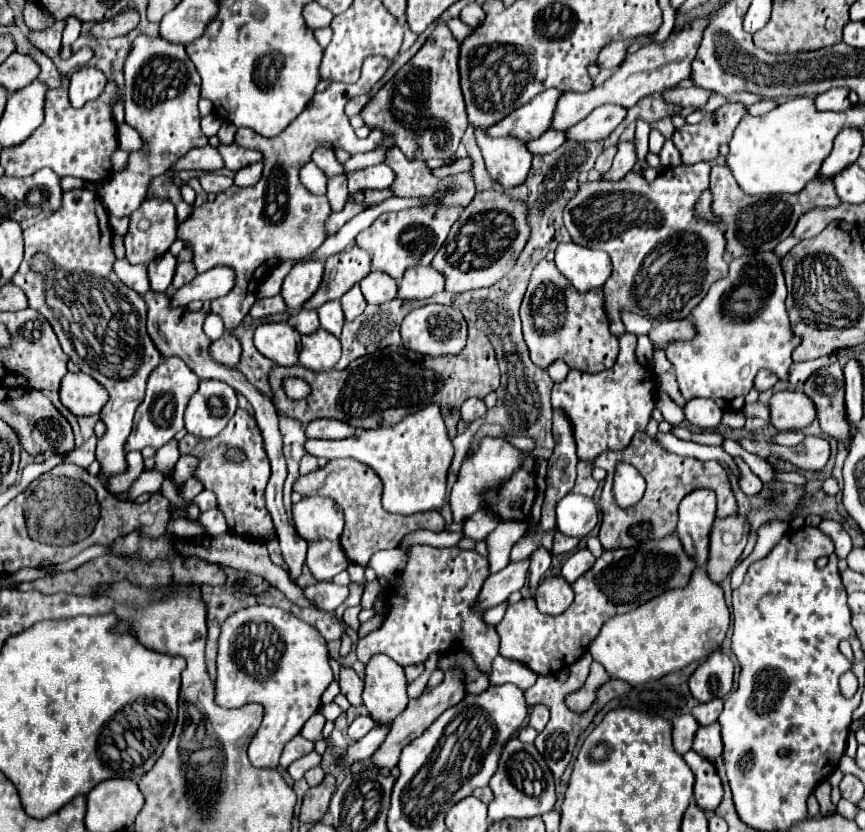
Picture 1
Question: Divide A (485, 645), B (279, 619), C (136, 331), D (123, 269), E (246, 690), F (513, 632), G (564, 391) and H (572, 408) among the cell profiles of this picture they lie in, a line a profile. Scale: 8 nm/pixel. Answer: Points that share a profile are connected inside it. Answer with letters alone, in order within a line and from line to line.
A
B E
C
D
F
G H

